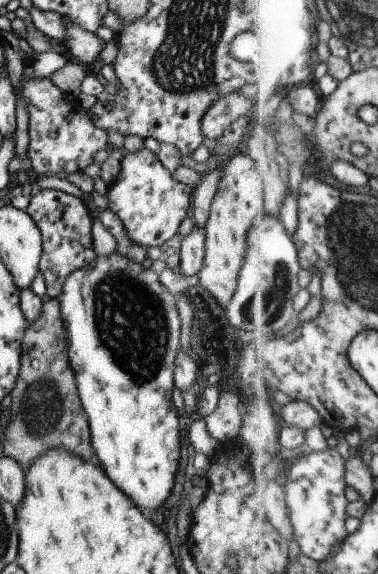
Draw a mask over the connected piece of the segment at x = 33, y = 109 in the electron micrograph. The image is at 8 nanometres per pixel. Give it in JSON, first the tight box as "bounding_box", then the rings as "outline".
{"bounding_box":[20,77,108,175],"outline":[[[20,77],[20,95],[28,111],[28,133],[30,141],[27,157],[38,175],[64,175],[68,171],[81,172],[93,163],[94,155],[102,149],[108,150],[107,133],[96,127],[89,111],[77,103],[77,97],[63,92],[50,78],[26,79]]]}

